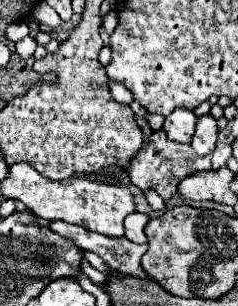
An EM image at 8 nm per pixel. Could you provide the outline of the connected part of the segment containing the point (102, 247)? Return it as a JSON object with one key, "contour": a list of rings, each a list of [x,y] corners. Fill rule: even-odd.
{"contour":[[[36,219],[40,225],[76,241],[84,251],[92,251],[96,255],[100,255],[112,269],[116,269],[122,275],[132,275],[136,279],[146,279],[146,271],[140,265],[140,259],[144,255],[144,251],[148,249],[146,245],[136,245],[132,241],[128,241],[126,237],[122,239],[112,239],[112,237],[104,237],[98,233],[92,233],[84,227],[78,225],[68,225],[68,223],[42,223],[42,219]]]}

